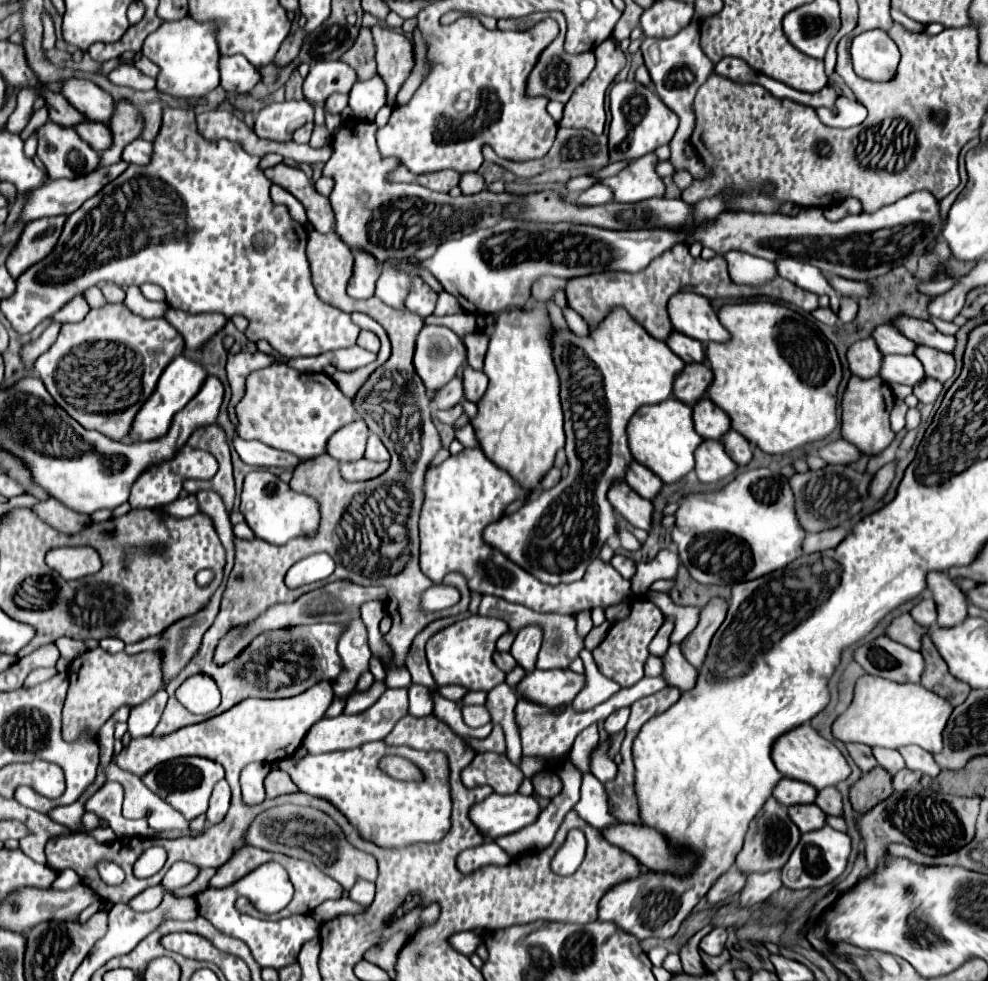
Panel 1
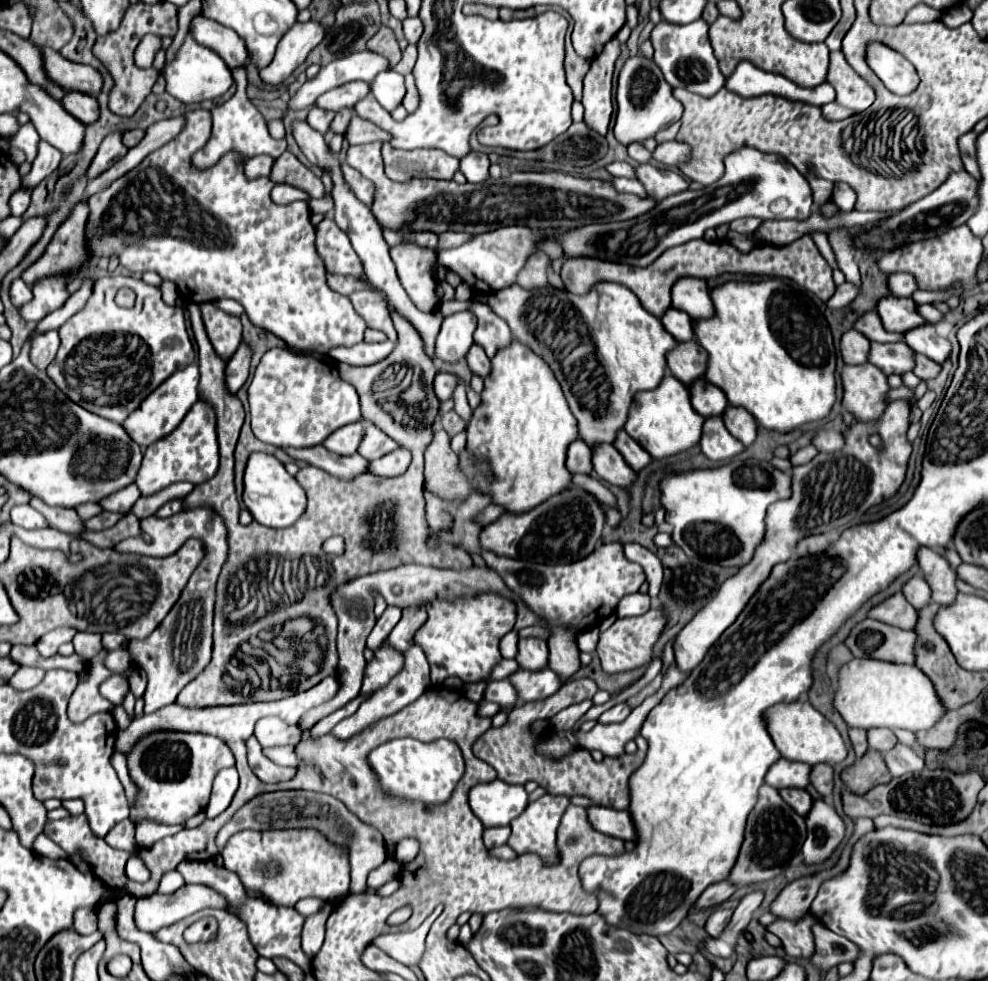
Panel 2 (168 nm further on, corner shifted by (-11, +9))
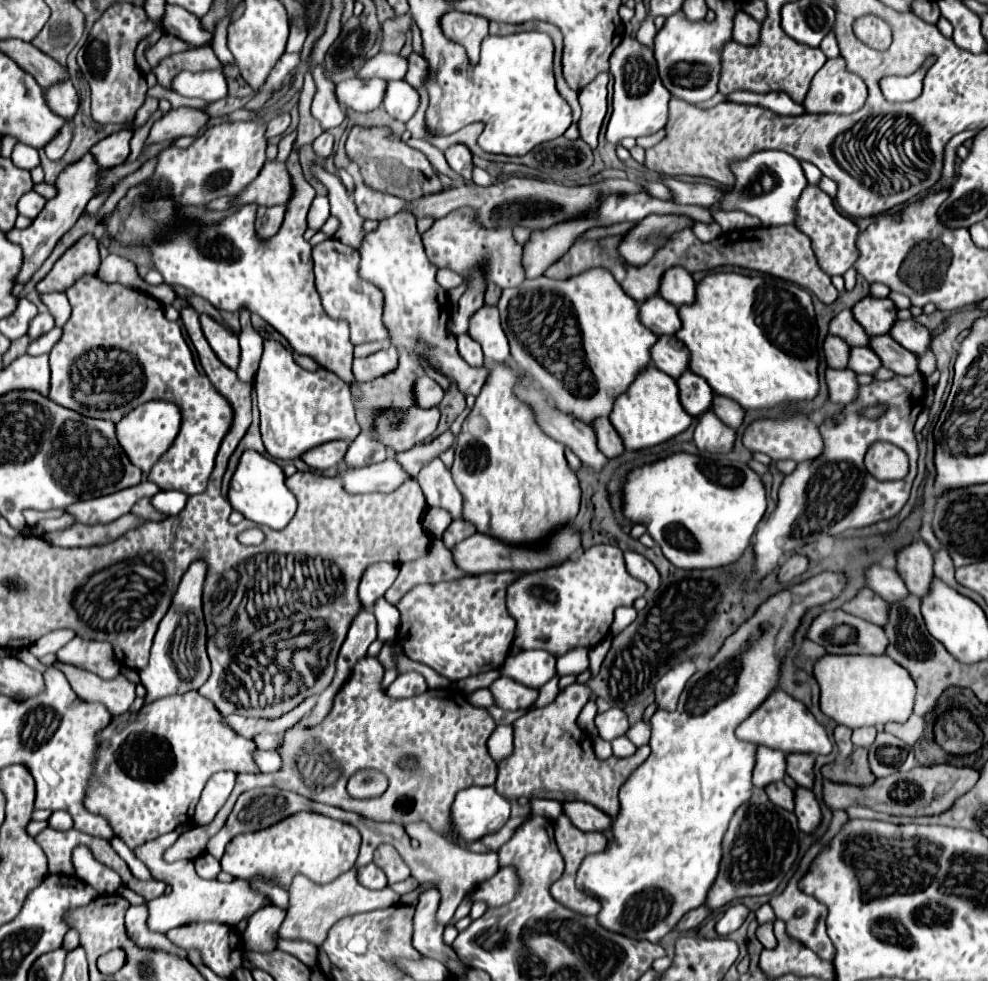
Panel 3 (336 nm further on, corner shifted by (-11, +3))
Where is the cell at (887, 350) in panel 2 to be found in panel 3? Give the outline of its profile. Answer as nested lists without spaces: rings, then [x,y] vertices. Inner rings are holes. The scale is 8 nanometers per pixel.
[[[853,347],[851,349],[851,363],[849,369],[853,369],[855,373],[867,373],[867,375],[875,375],[877,369],[881,369],[881,359],[879,355],[871,349],[871,347]]]

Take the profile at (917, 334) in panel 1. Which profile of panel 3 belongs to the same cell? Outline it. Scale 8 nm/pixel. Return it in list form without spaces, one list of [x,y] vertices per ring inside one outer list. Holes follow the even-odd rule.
[[[865,297],[853,307],[853,315],[863,325],[867,335],[887,335],[897,321],[897,307],[891,299]]]

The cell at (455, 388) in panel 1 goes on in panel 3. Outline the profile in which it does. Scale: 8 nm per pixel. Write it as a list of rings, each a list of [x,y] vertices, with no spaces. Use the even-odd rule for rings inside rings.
[[[419,371],[419,383],[415,385],[417,391],[417,403],[421,409],[431,409],[431,407],[437,407],[439,401],[443,399],[443,389],[427,375],[423,375],[423,371]]]

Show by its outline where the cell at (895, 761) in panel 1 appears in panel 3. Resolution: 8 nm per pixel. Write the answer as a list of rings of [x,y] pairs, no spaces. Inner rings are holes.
[[[859,727],[853,731],[853,745],[869,749],[875,743],[875,737],[877,737],[875,727]]]

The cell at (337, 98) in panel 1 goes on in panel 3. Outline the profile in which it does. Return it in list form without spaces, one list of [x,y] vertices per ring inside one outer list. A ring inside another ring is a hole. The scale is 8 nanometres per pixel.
[[[329,133],[319,135],[319,137],[313,141],[315,153],[317,153],[319,157],[329,157],[329,155],[333,153],[333,141],[335,141],[335,137],[329,135]]]

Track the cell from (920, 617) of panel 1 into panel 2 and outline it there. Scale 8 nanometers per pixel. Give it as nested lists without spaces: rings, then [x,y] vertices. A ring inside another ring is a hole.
[[[913,575],[905,585],[903,585],[903,595],[907,597],[907,601],[915,607],[921,609],[923,605],[927,605],[931,601],[931,589],[925,583],[925,579],[921,575]]]

